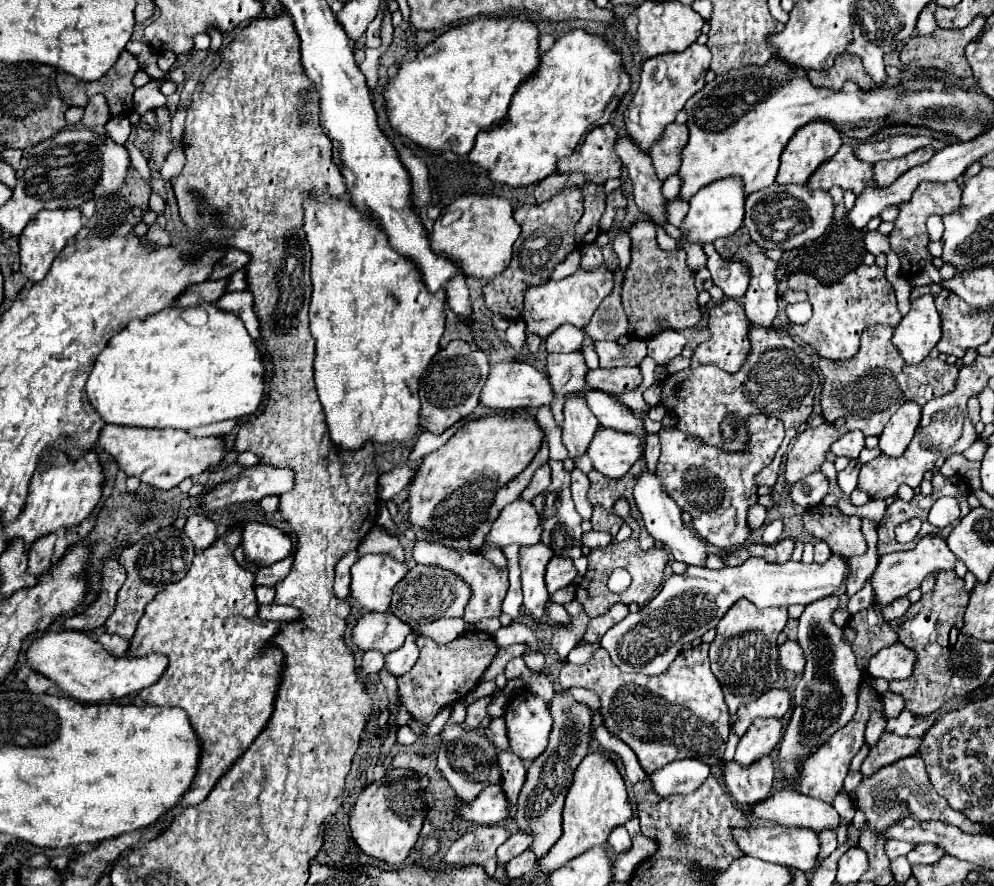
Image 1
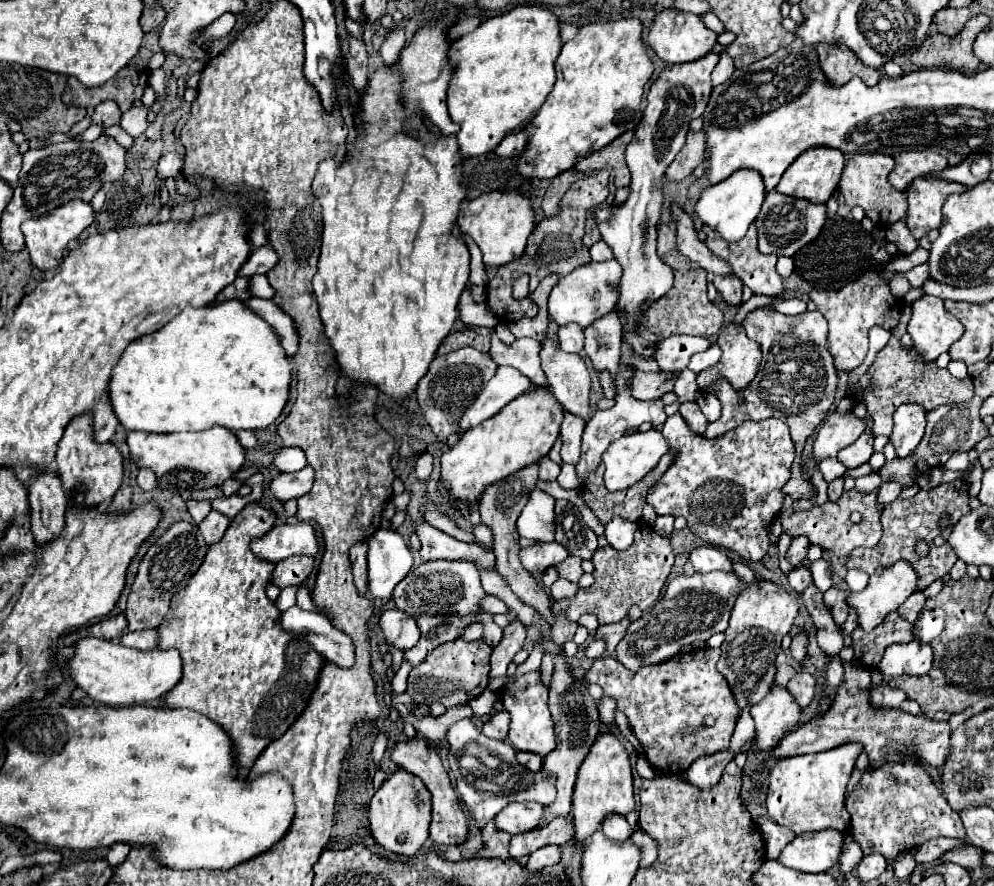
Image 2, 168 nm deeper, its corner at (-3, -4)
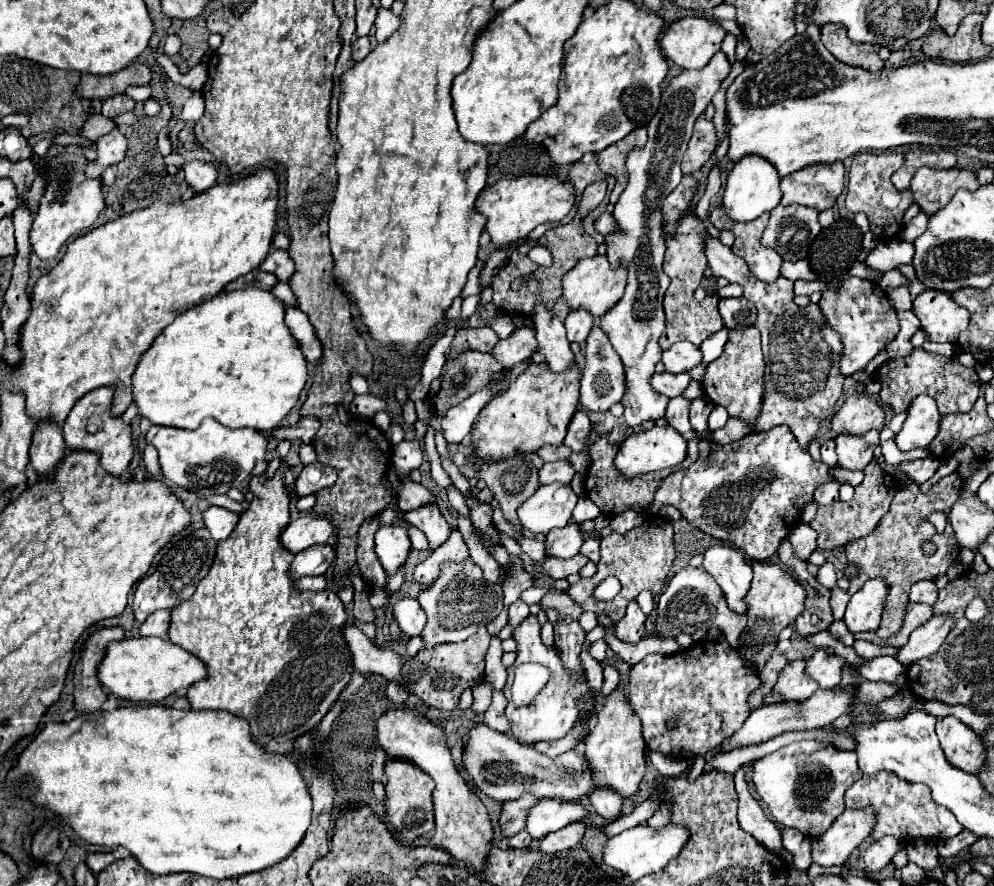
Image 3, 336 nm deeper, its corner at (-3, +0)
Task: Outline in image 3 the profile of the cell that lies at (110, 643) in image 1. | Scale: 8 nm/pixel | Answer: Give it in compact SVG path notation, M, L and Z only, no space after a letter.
M158 610L148 616L148 620L140 626L140 636L158 636L166 638L168 634L168 624L170 624L170 610Z

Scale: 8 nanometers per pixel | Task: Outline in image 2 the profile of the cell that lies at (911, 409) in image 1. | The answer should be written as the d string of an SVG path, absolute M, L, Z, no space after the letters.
M902 404L894 412L894 432L890 440L894 442L896 454L900 458L910 456L920 444L926 428L926 410L920 404Z

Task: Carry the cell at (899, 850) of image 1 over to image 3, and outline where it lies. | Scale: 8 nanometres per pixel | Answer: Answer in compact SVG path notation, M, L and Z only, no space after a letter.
M962 830L958 836L954 836L954 838L950 838L950 840L942 840L942 842L938 842L938 854L940 854L940 858L952 858L952 856L956 856L958 852L962 852L962 850L966 850L974 840L978 840L972 832L966 832L966 830Z

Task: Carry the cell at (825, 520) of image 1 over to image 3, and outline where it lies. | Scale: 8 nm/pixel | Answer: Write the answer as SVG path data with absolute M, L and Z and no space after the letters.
M874 460L866 466L864 470L864 480L862 484L856 486L854 498L850 502L838 502L832 506L818 506L816 518L810 522L810 526L818 532L818 548L820 550L834 550L840 546L846 546L848 542L860 540L868 536L880 522L880 518L888 512L890 502L894 494L898 492L898 482L894 476L886 474Z

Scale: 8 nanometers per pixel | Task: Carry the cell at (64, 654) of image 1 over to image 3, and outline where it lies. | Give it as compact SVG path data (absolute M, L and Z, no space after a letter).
M130 638L120 642L110 642L106 646L104 658L96 672L98 682L108 694L118 696L126 702L160 702L162 698L188 688L190 684L206 678L206 666L200 664L196 656L184 648L162 638Z

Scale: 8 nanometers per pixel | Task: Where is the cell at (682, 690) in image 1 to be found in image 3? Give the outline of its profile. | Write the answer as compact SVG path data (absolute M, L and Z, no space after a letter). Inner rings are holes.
M706 640L686 650L678 650L676 654L650 654L642 662L634 664L628 672L626 696L634 714L642 720L642 734L648 748L664 756L690 760L704 756L710 748L720 746L744 724L750 714L750 706L746 702L748 694L758 686L760 678L754 676L754 672L750 672L748 668L742 668L742 660L738 660L738 654L730 648L728 642ZM672 716L676 716L678 720L674 728L668 726Z

